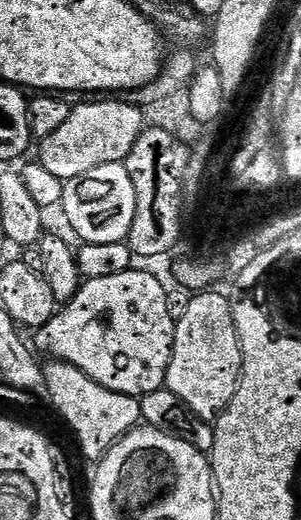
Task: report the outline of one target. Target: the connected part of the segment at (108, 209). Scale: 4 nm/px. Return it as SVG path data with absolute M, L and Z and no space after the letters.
M109 163L108 165L100 165L98 168L95 169L95 171L90 172L89 175L77 180L73 184L74 192L67 194L64 199L64 208L66 207L66 219L68 222L71 223L72 226L74 226L74 231L76 234L79 235L81 242L83 244L94 244L96 246L100 245L108 245L109 243L120 243L126 240L129 240L130 237L130 230L132 229L134 225L135 219L138 218L138 192L140 190L139 184L136 182L134 184L134 179L132 176L130 176L130 171L128 168L126 168L126 165L123 165L122 163Z

